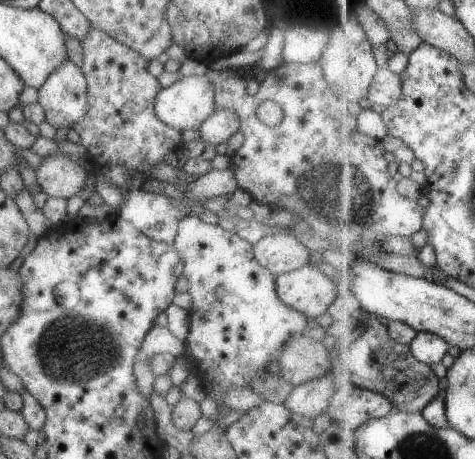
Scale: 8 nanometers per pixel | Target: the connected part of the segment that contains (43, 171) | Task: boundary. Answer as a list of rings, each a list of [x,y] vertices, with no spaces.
[[[63,155],[43,158],[35,171],[36,182],[49,197],[71,198],[85,186],[87,173]]]

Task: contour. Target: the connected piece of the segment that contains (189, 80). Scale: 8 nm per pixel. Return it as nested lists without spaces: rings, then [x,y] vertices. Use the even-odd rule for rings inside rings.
[[[207,75],[179,76],[177,80],[167,88],[159,89],[153,98],[155,116],[171,128],[181,132],[193,130],[201,126],[201,123],[217,110],[214,103],[213,82]]]

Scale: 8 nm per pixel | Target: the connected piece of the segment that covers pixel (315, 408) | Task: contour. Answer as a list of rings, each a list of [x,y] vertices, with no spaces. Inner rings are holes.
[[[327,373],[320,379],[307,381],[294,386],[285,397],[282,405],[289,412],[312,419],[325,412],[336,386],[333,386],[335,374]]]

